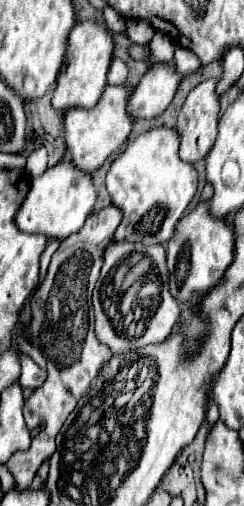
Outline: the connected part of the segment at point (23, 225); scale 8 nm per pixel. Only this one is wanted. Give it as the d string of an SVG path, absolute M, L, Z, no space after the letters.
M62 160L32 180L30 192L16 214L16 226L24 232L38 232L48 238L64 240L84 226L86 218L92 214L94 202L96 190L90 174L82 174L82 170L78 170L70 160Z

